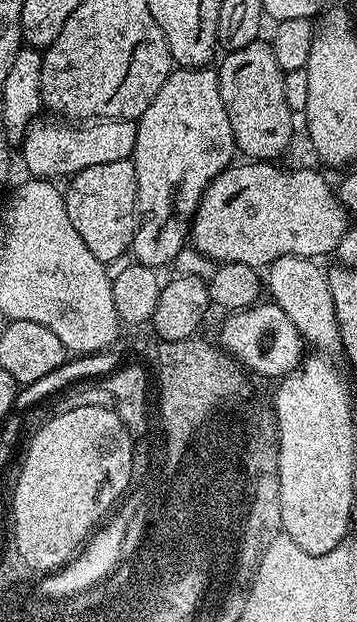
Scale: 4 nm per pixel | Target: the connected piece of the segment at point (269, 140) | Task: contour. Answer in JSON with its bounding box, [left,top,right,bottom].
[218,40,294,160]

